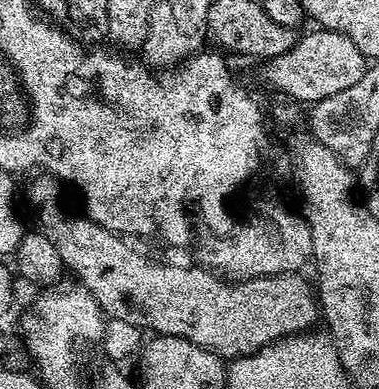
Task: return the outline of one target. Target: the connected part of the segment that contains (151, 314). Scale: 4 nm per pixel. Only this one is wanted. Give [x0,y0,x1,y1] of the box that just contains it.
[29,175,319,359]

